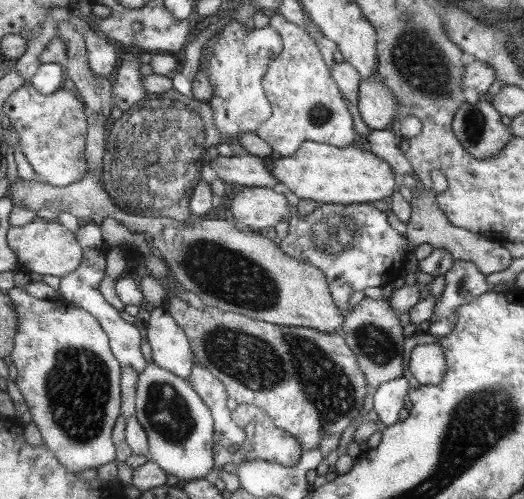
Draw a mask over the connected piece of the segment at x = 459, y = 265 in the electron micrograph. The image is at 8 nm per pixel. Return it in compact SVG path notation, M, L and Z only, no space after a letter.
M453 260L444 277L445 286L428 319L430 323L426 333L434 338L442 338L452 331L459 305L470 303L482 293L490 291L490 285L484 281L485 275L474 263L466 260Z

